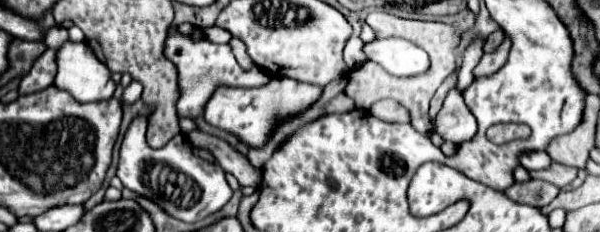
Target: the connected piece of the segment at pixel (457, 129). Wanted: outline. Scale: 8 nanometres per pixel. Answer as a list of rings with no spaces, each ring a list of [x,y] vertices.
[[[451,88],[445,96],[445,102],[433,122],[433,130],[443,136],[443,140],[461,144],[471,140],[477,132],[477,122],[467,104],[463,102],[463,94],[457,88]]]

